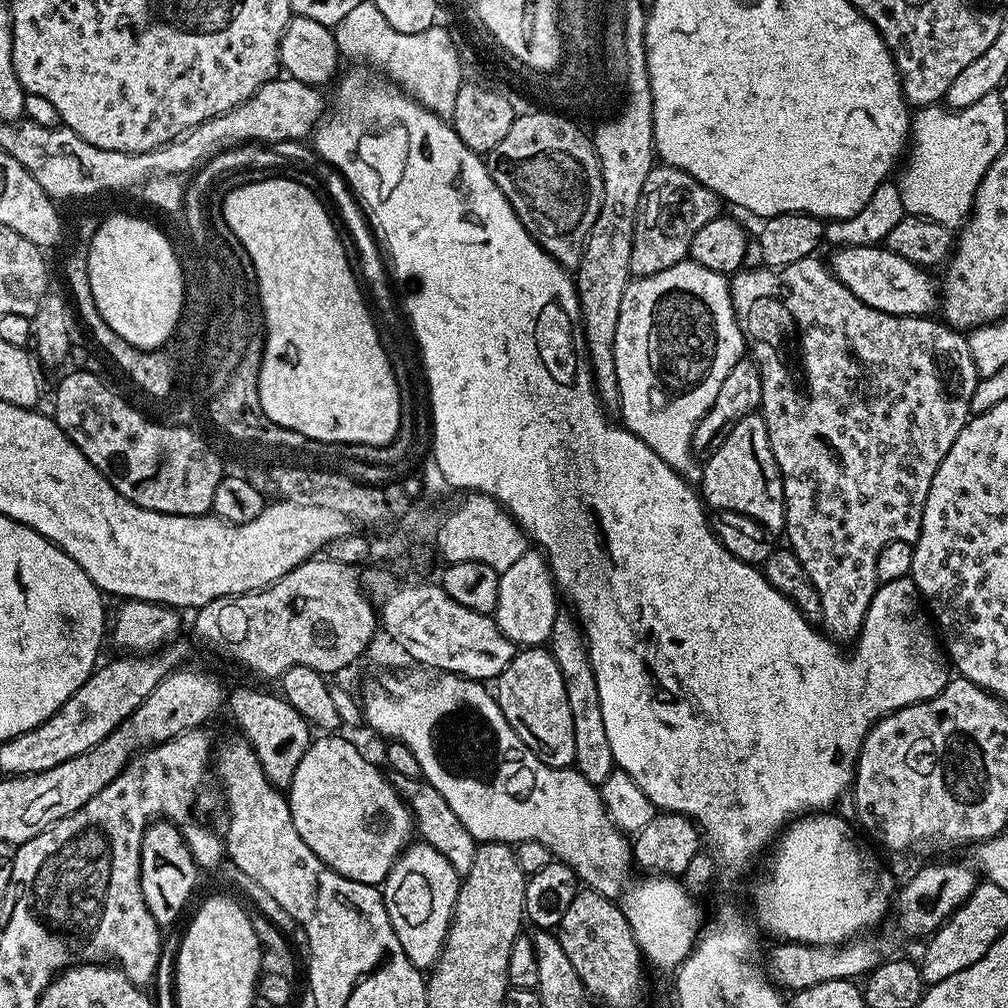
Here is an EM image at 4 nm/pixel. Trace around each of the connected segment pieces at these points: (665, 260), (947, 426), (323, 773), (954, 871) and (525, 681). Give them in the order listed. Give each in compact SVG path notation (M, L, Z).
M666 163L654 166L650 174L646 174L646 186L642 186L642 198L638 202L638 214L634 226L634 246L630 258L630 270L633 277L658 274L674 266L679 260L685 259L690 250L690 242L694 242L694 234L698 234L698 230L702 230L706 222L721 215L722 208L720 207L722 207L722 201L714 194L714 190L702 186L702 182L698 182L690 174L672 168Z
M810 255L775 270L765 266L752 269L749 267L731 277L730 287L734 314L744 335L744 343L762 374L762 402L759 411L768 427L770 446L774 450L774 458L778 462L780 477L784 483L787 547L791 548L798 562L802 562L802 570L806 570L810 582L814 582L814 590L818 590L818 598L822 598L823 631L837 642L852 642L860 635L866 610L870 610L870 602L878 587L878 550L882 550L882 546L890 542L915 545L920 537L922 514L926 498L930 494L930 482L934 482L934 474L938 466L942 466L942 458L946 458L950 446L954 446L954 438L958 438L958 434L970 419L970 398L974 398L978 377L974 358L970 358L968 338L963 331L950 328L939 319L928 316L882 314L882 310L874 310L866 306L866 302L854 298L854 294L850 294L850 290L838 280L831 267L825 261L823 264L816 259L815 255Z
M324 734L321 740L313 739L306 754L302 754L302 762L298 762L298 770L294 770L294 778L286 789L294 830L302 834L302 842L318 854L327 868L333 868L340 876L354 882L380 886L390 874L396 857L413 839L412 813L392 787L391 779L383 776L346 737L340 735Z
M928 864L925 868L918 869L901 888L899 885L886 919L871 934L854 936L844 944L837 945L773 943L772 953L768 956L768 964L766 963L768 979L777 988L794 993L810 986L818 986L818 982L855 981L857 978L867 977L868 973L895 953L892 951L903 940L931 936L952 917L958 906L966 902L966 898L970 898L970 894L976 889L978 876L965 864Z
M528 646L523 650L517 651L516 657L512 659L506 666L506 670L502 670L502 674L497 676L494 681L494 695L498 706L502 710L502 714L506 718L506 722L510 722L510 726L514 730L514 734L518 734L518 738L522 738L522 742L532 753L539 758L543 764L551 768L570 768L576 763L574 758L574 718L570 718L570 702L566 702L566 686L562 682L562 670L558 670L558 662L554 662L551 651L544 646Z

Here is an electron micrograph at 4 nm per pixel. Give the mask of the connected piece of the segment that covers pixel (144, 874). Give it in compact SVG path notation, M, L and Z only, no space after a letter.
M157 818L144 831L140 851L140 885L142 898L154 918L161 926L172 924L184 912L192 891L196 888L197 857L192 855L183 832L167 818Z

